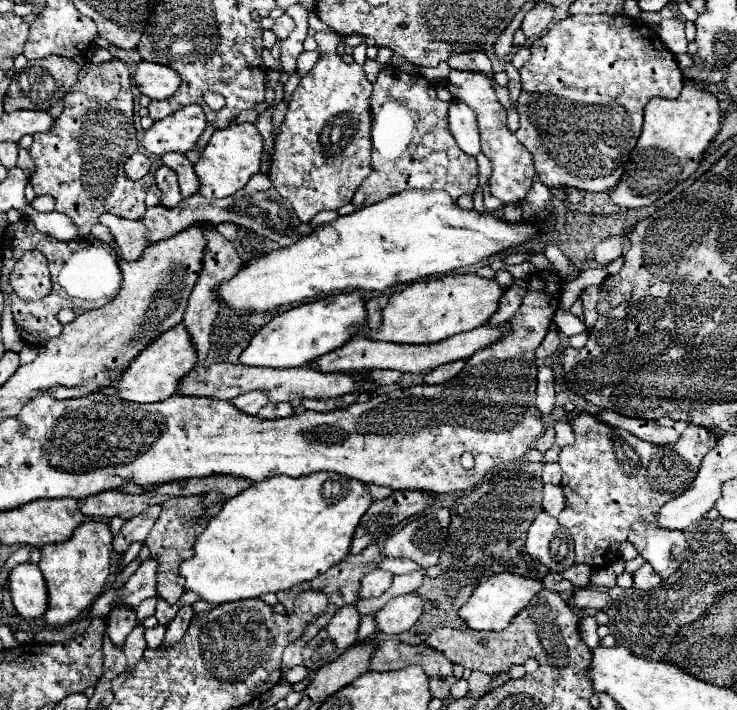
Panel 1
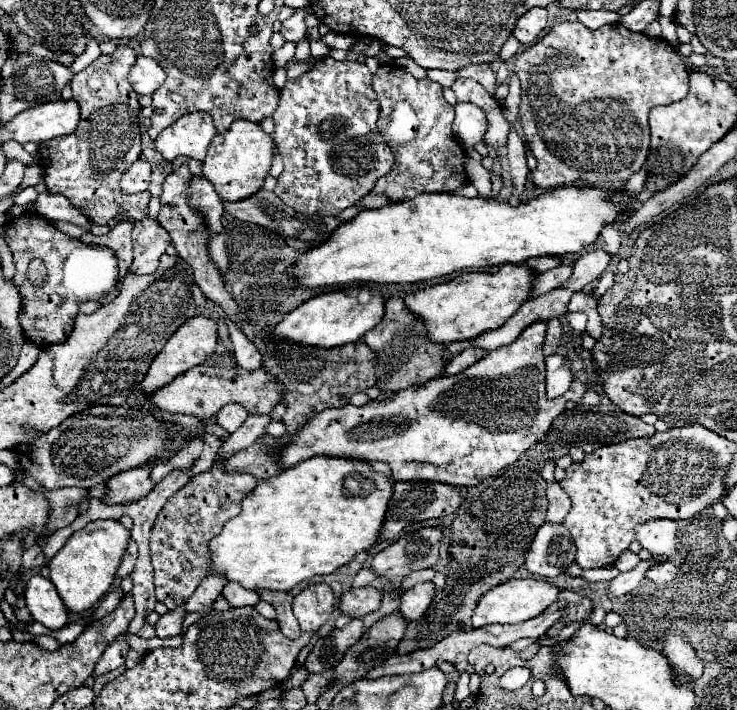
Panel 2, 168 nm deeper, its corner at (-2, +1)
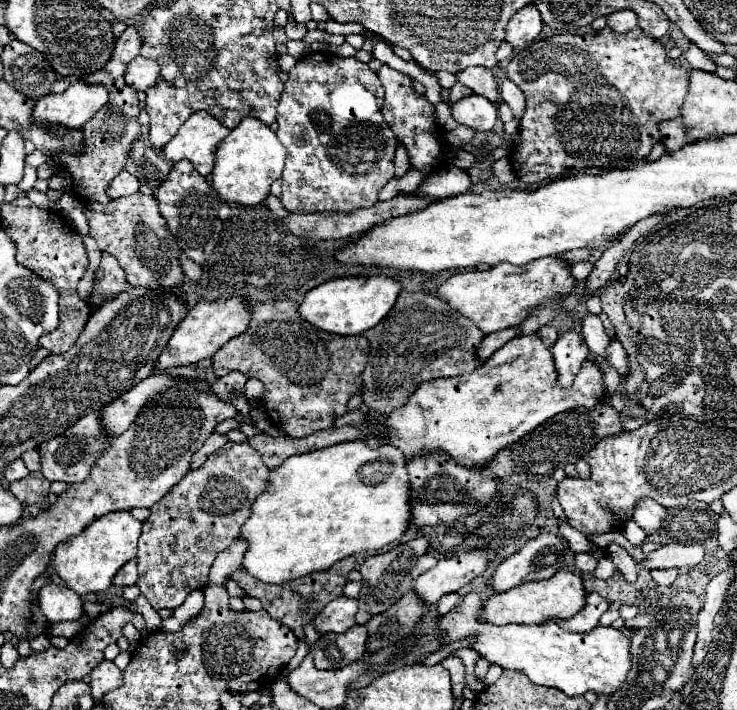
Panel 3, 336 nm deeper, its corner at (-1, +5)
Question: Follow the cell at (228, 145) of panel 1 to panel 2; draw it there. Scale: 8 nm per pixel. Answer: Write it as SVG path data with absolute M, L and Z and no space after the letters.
M238 120L232 122L232 128L228 132L212 138L202 170L204 176L214 184L222 200L238 202L262 188L270 164L272 164L272 136L268 136L256 122Z

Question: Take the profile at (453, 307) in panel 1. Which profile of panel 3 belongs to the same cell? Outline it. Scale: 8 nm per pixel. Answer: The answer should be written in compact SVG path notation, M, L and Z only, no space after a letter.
M541 258L529 266L497 264L487 272L467 270L453 274L441 288L439 298L447 300L451 308L473 320L483 334L499 332L519 326L537 306L545 306L547 298L565 298L575 288L577 280L571 276L571 264L563 258Z

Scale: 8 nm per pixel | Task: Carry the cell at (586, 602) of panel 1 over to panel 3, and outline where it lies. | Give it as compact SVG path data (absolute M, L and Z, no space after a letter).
M667 544L651 554L647 554L647 560L643 566L649 570L653 568L683 568L683 566L695 566L703 562L705 550L699 544Z

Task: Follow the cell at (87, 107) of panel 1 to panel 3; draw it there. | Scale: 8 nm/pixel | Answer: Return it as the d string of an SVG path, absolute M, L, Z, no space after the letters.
M129 26L119 36L117 44L115 44L115 50L113 50L113 58L105 66L105 70L99 70L99 72L83 78L85 84L101 84L101 86L105 86L109 90L109 102L101 108L101 112L97 112L83 126L85 144L83 144L81 156L57 154L61 158L61 166L65 170L69 170L71 176L73 176L73 192L81 200L81 204L85 204L85 202L107 204L111 200L105 190L107 190L109 182L123 170L125 156L129 154L129 146L133 144L133 140L137 140L141 136L141 126L137 122L137 114L139 114L137 92L133 88L129 88L125 84L125 80L123 80L123 72L125 72L129 60L139 56L139 50L141 50L141 36L139 36L137 28Z

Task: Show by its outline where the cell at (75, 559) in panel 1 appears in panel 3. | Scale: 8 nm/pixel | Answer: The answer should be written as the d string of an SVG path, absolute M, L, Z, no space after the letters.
M109 512L91 522L79 536L59 544L53 554L53 568L65 584L79 596L105 592L111 586L117 570L137 556L137 540L141 536L141 522L129 512Z

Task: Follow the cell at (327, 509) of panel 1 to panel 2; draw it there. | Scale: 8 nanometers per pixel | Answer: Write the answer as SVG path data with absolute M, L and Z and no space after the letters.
M326 456L300 462L260 482L252 494L242 500L242 512L228 520L222 532L210 540L210 572L224 576L226 582L238 582L248 590L290 590L312 576L332 574L358 552L374 546L390 496L390 482L364 462Z

